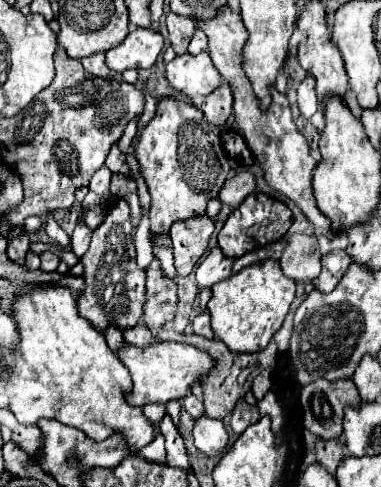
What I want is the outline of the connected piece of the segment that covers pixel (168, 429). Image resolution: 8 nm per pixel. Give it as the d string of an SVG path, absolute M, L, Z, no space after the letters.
M166 413L166 415L162 417L162 421L158 423L158 429L160 429L160 433L162 433L164 439L166 439L168 465L188 469L188 455L186 455L186 449L184 449L184 439L180 437L180 433L178 433L178 429L174 427L172 417L170 417L168 413Z

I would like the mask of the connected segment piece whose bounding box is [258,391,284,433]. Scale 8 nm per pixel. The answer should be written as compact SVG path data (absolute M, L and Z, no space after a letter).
M268 391L262 401L258 401L258 411L261 417L268 415L272 419L272 431L282 433L284 413L282 413L282 407L280 407L280 403L272 391Z

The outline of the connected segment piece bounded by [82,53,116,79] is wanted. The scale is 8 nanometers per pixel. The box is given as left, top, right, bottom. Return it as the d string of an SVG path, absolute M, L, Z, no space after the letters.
M96 53L92 57L86 57L82 59L82 65L88 73L100 77L100 79L116 79L116 73L114 71L108 71L108 65L104 63L104 53Z

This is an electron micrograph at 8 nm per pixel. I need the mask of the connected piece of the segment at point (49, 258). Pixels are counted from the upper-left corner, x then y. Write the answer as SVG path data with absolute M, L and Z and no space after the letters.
M44 251L44 253L40 253L40 269L42 271L48 271L48 273L52 273L52 271L56 271L56 267L58 267L58 257L52 253L52 251Z

